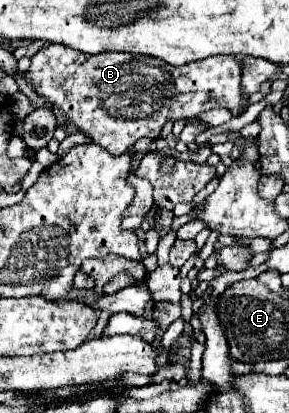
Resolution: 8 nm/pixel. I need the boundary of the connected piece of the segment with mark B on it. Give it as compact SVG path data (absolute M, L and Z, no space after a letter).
M46 45L32 57L32 65L26 73L26 79L32 81L36 93L46 97L54 107L62 109L64 115L82 133L90 135L94 143L104 147L110 155L126 153L142 137L158 139L168 119L176 121L196 117L214 107L224 107L232 115L240 115L248 107L248 97L244 97L242 93L242 61L232 55L214 55L198 63L186 63L182 67L174 67L150 55L138 55L138 53L82 55L82 51L70 51L70 47Z

